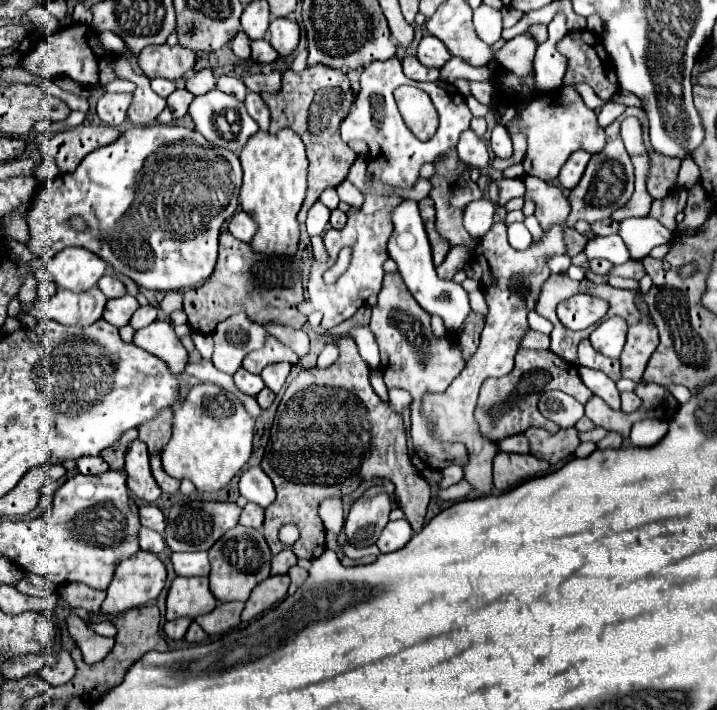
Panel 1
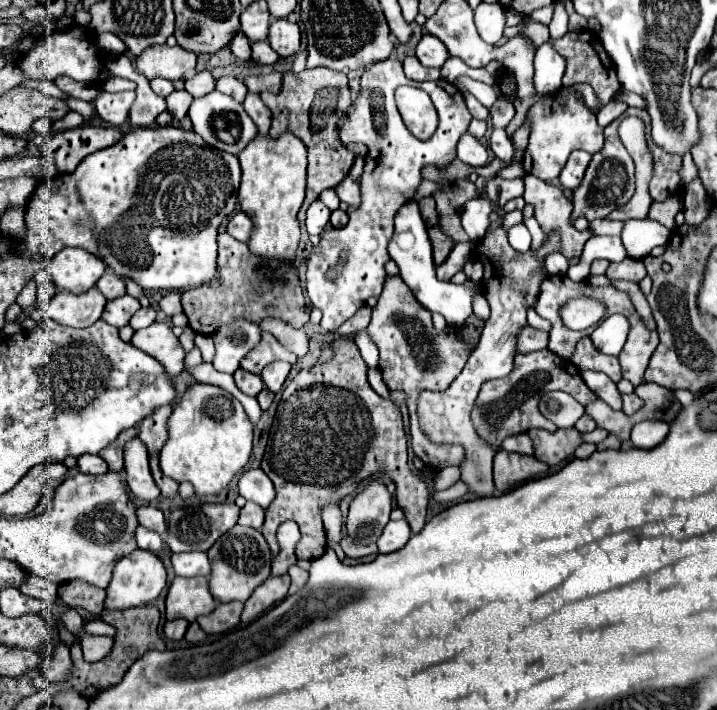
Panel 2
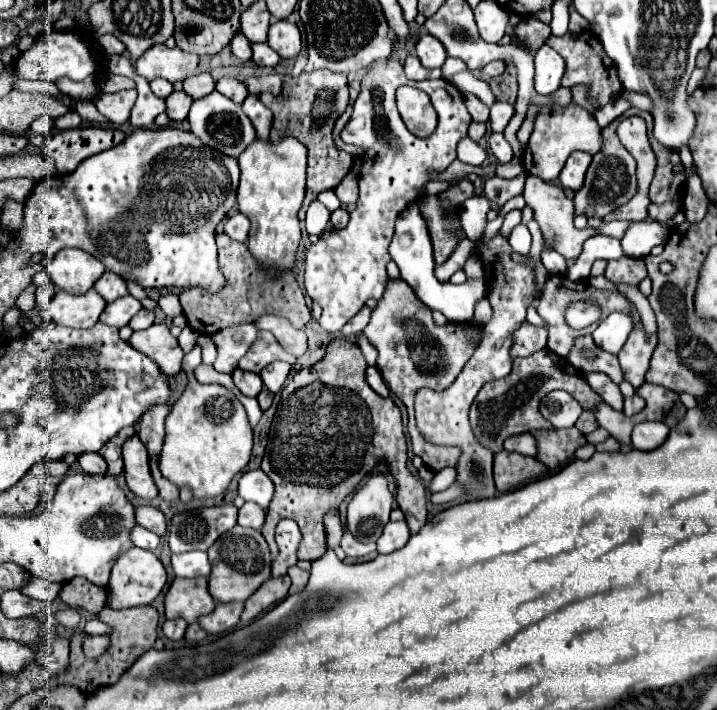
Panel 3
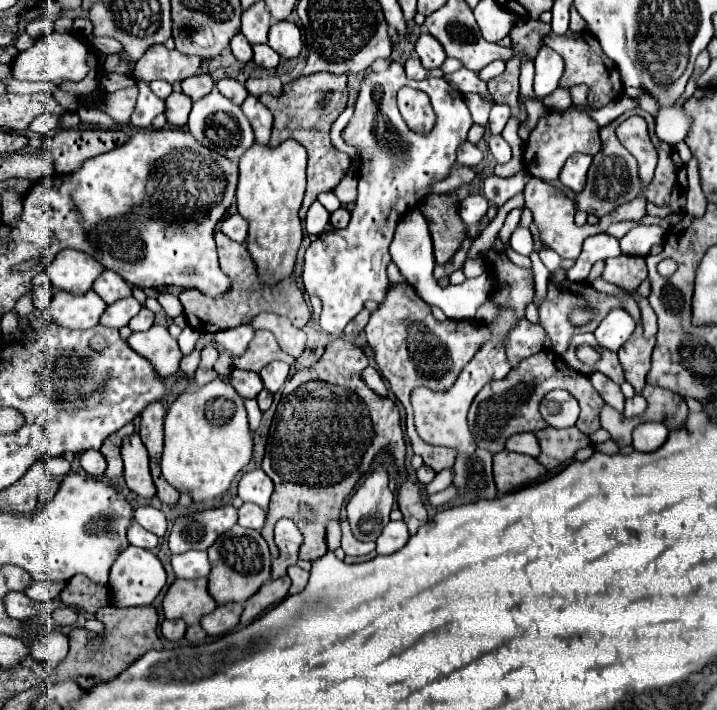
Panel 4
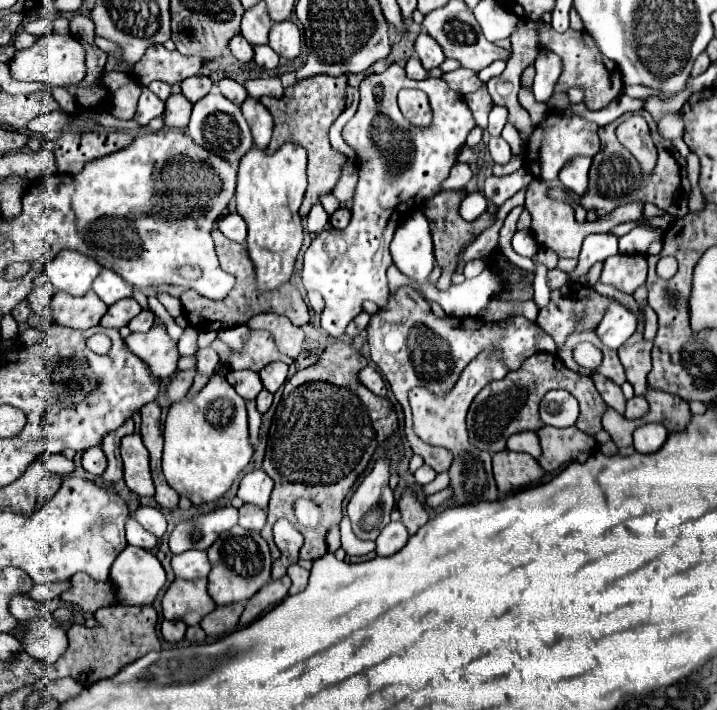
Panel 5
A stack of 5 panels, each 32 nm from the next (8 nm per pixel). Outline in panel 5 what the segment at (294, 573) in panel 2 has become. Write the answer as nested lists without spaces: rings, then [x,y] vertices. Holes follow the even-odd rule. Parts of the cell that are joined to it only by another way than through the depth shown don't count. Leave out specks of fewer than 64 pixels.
[[[292,564],[292,566],[288,568],[288,576],[290,576],[290,580],[292,580],[290,594],[298,594],[298,592],[302,592],[302,590],[306,588],[310,572],[308,572],[308,570],[304,570],[304,568],[300,568],[298,564]]]

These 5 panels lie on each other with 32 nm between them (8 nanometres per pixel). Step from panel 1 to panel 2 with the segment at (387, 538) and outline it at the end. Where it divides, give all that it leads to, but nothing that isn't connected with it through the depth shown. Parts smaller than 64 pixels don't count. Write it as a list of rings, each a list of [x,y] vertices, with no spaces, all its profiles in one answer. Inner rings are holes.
[[[398,520],[398,522],[388,522],[382,536],[378,538],[378,550],[380,554],[390,554],[400,550],[412,536],[412,530],[408,528],[406,520]]]

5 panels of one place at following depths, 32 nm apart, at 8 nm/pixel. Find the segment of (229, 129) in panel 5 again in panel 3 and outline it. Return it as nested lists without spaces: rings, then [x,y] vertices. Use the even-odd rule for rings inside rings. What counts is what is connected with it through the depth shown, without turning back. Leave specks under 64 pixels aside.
[[[216,90],[210,92],[208,96],[198,98],[198,100],[192,102],[188,120],[190,120],[190,130],[192,130],[208,148],[218,150],[218,152],[228,154],[228,156],[234,156],[234,158],[238,158],[240,152],[256,138],[256,130],[254,130],[252,122],[248,120],[248,116],[244,114],[242,106],[236,104],[234,100],[226,98],[224,94],[216,92]]]

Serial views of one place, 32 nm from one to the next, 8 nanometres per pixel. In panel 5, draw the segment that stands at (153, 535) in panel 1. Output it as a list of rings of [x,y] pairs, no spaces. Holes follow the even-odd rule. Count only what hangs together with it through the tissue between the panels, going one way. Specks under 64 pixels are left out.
[[[130,518],[126,522],[126,540],[128,540],[128,544],[140,546],[140,548],[146,548],[146,550],[156,548],[156,544],[158,544],[158,538],[152,536],[150,532],[146,532],[134,518]]]

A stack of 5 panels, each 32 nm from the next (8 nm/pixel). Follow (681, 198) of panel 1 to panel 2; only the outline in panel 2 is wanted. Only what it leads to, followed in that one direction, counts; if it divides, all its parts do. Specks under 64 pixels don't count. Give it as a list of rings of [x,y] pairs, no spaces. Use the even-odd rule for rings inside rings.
[[[670,196],[670,198],[664,200],[664,202],[652,202],[648,218],[654,218],[654,220],[658,220],[660,224],[664,224],[664,226],[668,226],[670,230],[674,230],[674,228],[676,228],[674,216],[676,216],[682,208],[684,208],[682,202],[680,202],[676,196]]]

